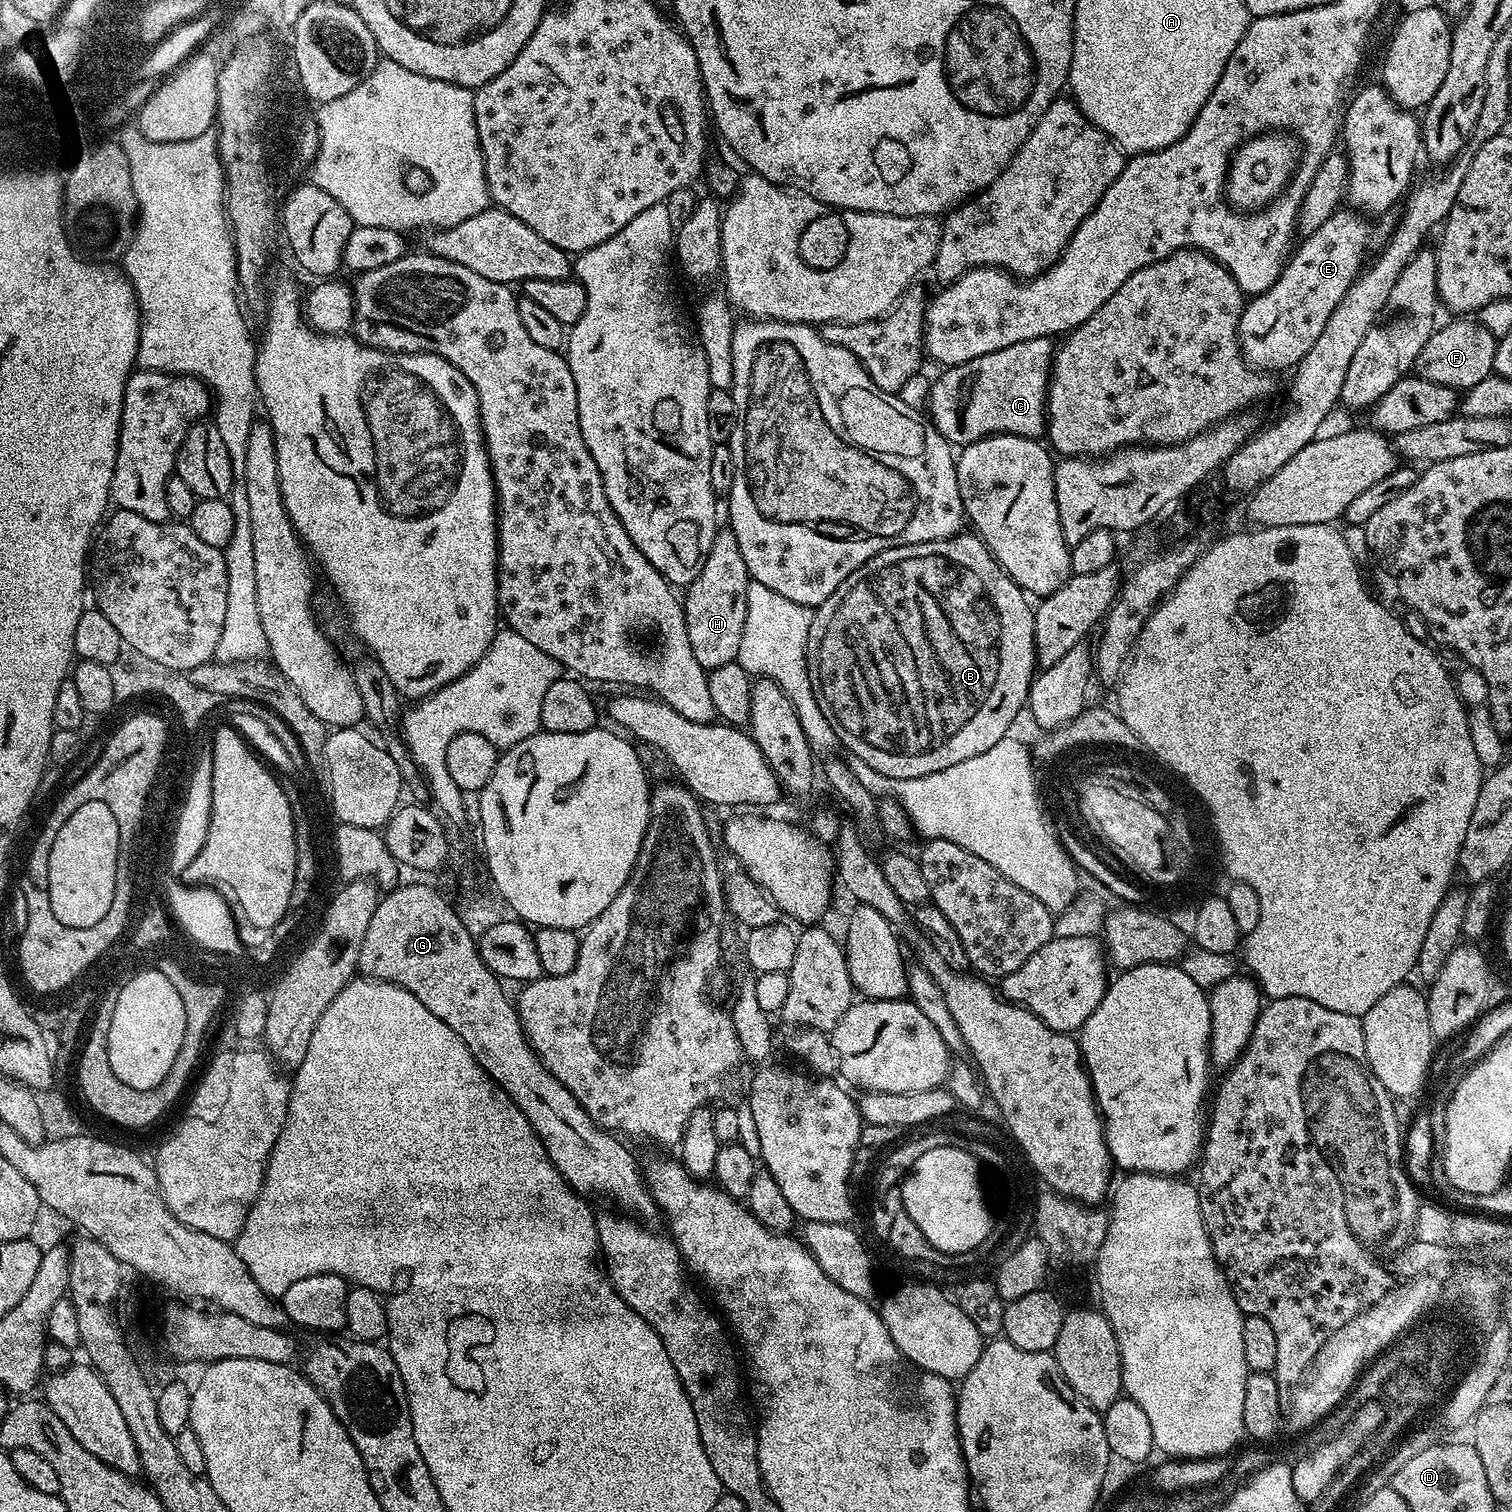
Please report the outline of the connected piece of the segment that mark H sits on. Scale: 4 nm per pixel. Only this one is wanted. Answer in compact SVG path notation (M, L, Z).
M717 527L714 542L710 545L710 554L706 554L706 563L694 582L687 585L683 593L684 625L690 638L690 650L694 650L694 658L706 670L725 666L736 662L738 646L742 646L742 626L746 626L746 590L750 577L746 570L746 562L742 559L742 550L738 550L738 538L734 538L731 527Z

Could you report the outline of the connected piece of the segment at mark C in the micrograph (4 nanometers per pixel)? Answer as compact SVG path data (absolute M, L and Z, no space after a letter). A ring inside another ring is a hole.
M1043 336L1016 342L970 362L945 367L941 371L944 373L933 379L928 395L926 412L929 412L930 422L953 446L976 444L984 436L1001 434L1039 439L1047 427L1048 382L1055 349L1053 339Z

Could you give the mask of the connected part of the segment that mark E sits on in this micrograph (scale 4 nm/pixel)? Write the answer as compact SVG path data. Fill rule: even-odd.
M1352 210L1347 211L1335 211L1326 222L1322 223L1322 226L1319 226L1318 230L1303 237L1289 255L1274 286L1270 286L1270 290L1266 290L1261 296L1251 297L1245 303L1238 326L1240 353L1252 367L1269 374L1276 374L1279 368L1295 369L1300 360L1306 358L1306 350L1310 350L1310 346L1314 346L1314 342L1318 342L1318 334L1322 334L1322 329L1326 327L1330 314L1334 314L1334 306L1338 306L1338 302L1342 302L1346 290L1350 290L1350 286L1360 275L1362 271L1360 262L1363 260L1364 250L1368 246L1368 234L1370 238L1370 224L1368 226L1364 221L1367 219L1363 215Z

